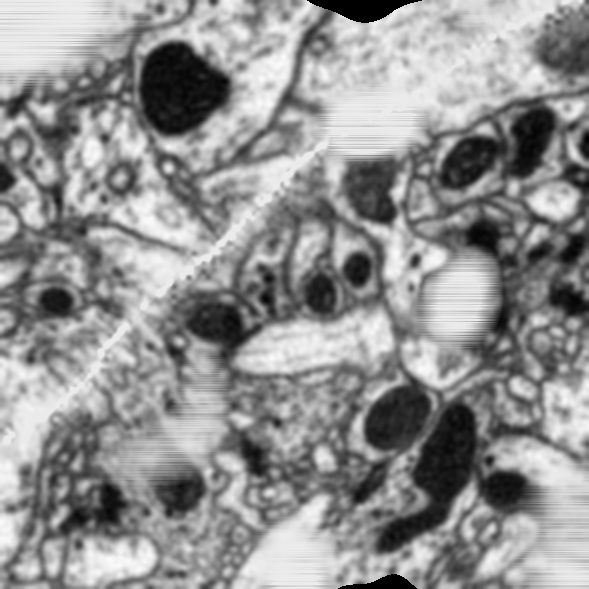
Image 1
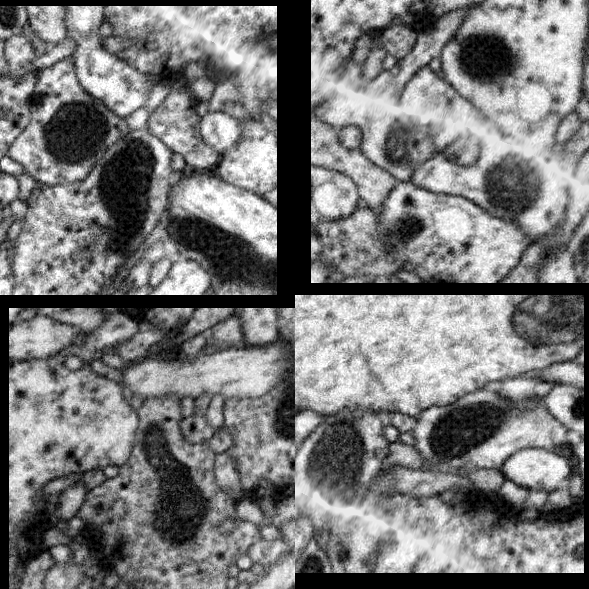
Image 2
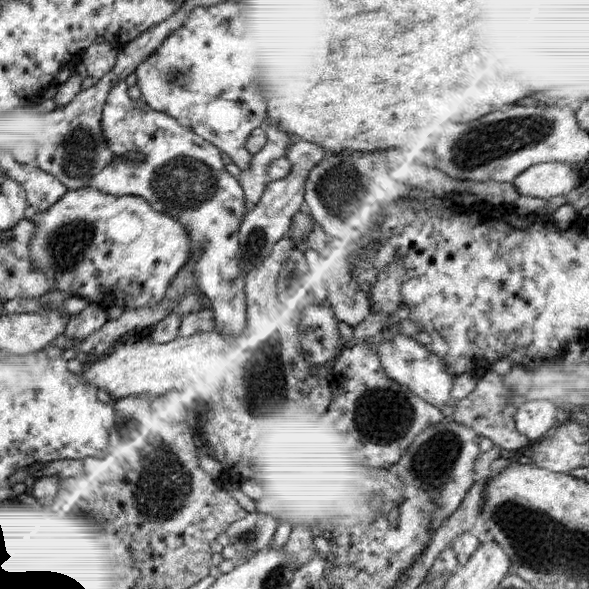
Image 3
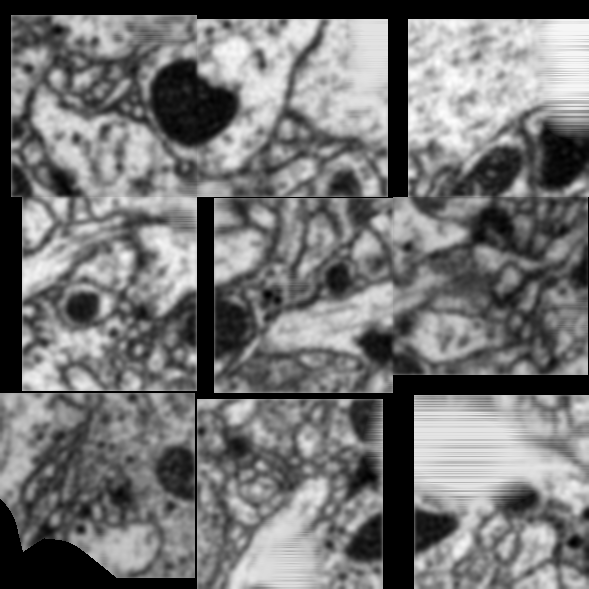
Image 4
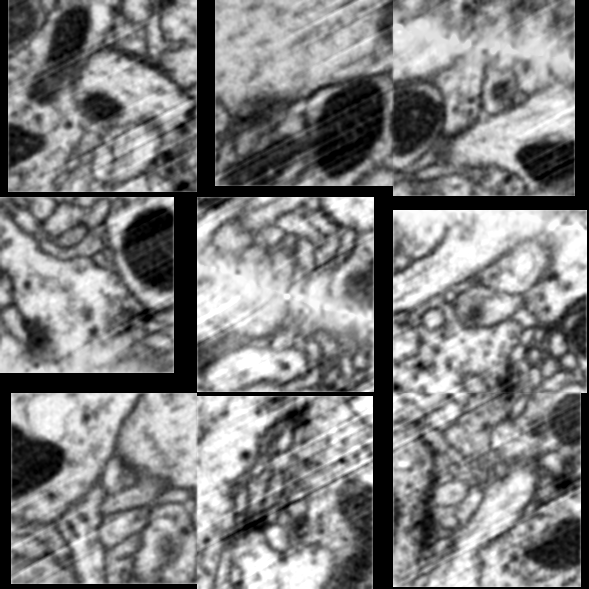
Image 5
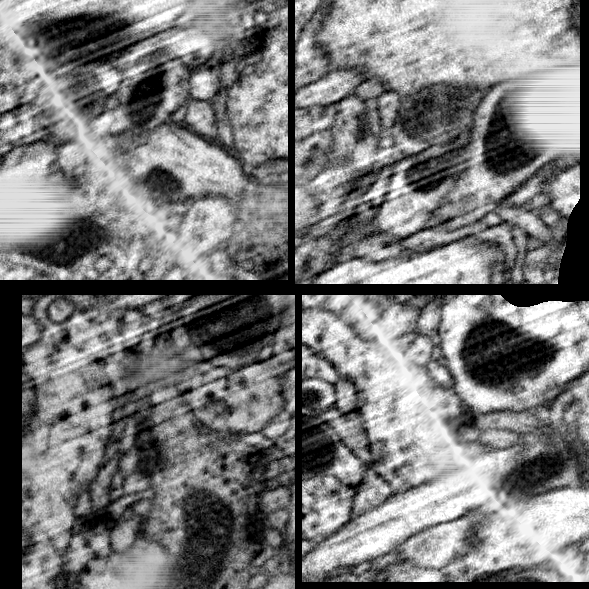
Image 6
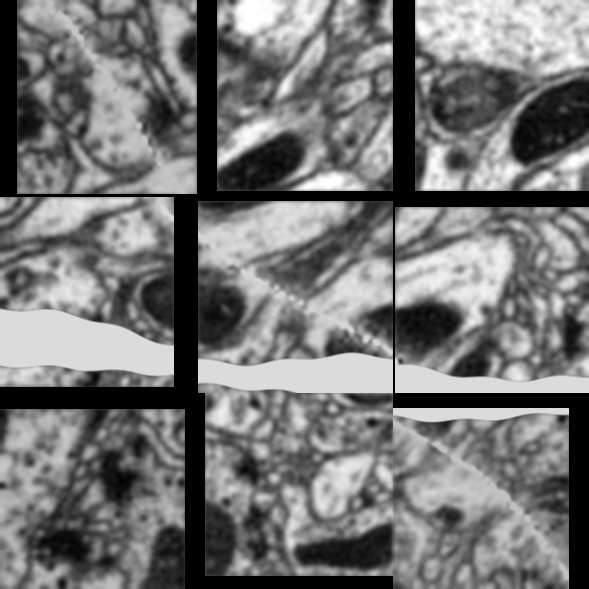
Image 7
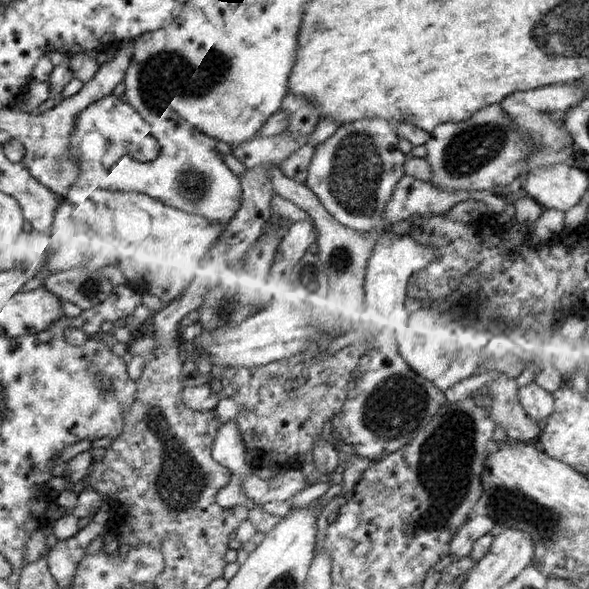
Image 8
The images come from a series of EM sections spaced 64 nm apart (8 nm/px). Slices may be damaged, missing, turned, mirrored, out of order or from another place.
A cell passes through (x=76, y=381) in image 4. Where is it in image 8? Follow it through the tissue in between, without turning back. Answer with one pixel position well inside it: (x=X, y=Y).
(x=162, y=484)

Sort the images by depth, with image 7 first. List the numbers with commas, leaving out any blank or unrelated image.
7, 6, 5, 4, 1, 8, 2, 3

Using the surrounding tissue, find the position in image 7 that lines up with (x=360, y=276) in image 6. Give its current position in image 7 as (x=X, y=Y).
(x=373, y=275)

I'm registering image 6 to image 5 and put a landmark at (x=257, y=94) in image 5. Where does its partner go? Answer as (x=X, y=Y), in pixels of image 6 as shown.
(x=431, y=90)

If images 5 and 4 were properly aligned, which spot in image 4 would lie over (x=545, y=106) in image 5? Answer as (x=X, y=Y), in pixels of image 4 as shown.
(x=382, y=290)

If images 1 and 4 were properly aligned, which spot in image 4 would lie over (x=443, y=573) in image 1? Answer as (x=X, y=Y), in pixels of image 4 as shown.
(x=459, y=580)

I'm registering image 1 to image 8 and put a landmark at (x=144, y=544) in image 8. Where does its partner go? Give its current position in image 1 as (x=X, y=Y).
(x=135, y=537)

